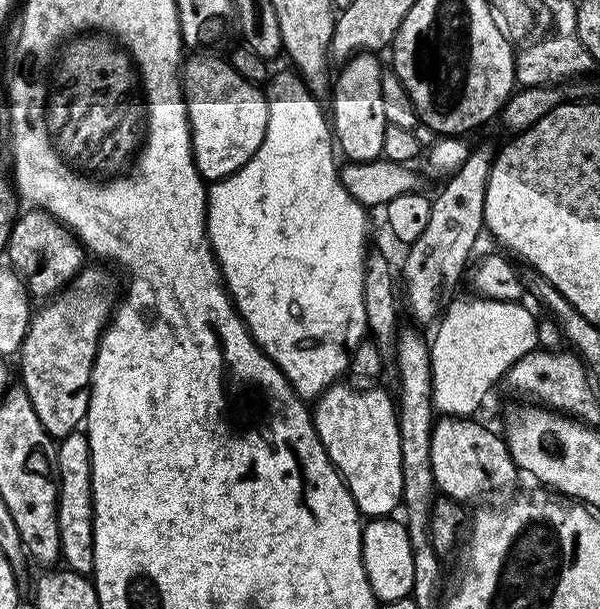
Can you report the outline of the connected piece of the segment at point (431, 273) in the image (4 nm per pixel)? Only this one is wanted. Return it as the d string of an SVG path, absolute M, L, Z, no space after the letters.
M481 144L478 148L476 145L470 149L467 162L463 162L457 173L442 183L445 185L441 193L432 197L431 219L427 221L423 234L419 234L419 238L408 245L406 252L409 253L405 256L405 265L399 268L399 276L403 281L404 303L405 300L409 303L409 312L418 320L418 325L432 325L458 295L457 283L465 272L465 263L481 232L483 236L487 178L498 151L498 145L493 144Z

